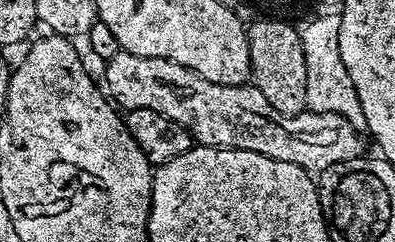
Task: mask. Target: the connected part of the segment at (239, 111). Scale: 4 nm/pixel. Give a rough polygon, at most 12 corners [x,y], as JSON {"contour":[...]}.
{"contour":[[123,48],[104,85],[203,146],[306,168],[366,153],[344,113],[284,114],[257,86],[214,82]]}

